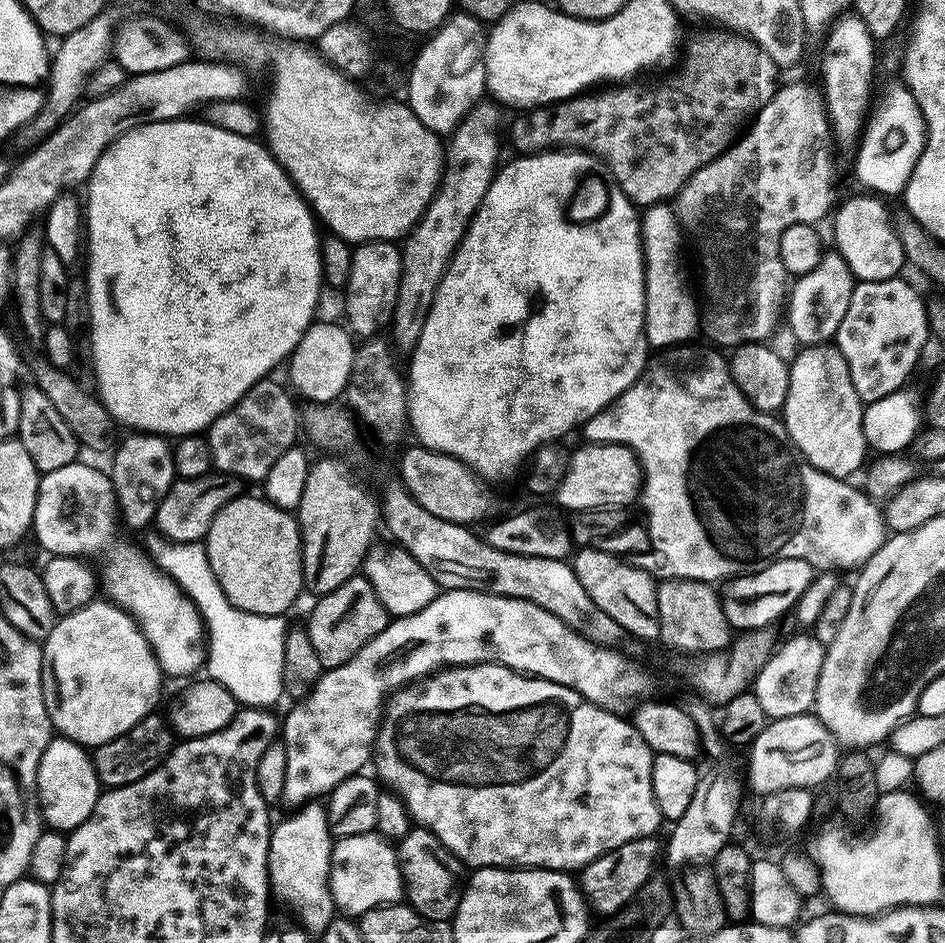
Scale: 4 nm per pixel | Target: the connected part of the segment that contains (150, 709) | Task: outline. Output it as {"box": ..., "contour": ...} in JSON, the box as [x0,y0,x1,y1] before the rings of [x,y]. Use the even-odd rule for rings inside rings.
{"box":[42,598,166,750],"contour":[[[97,598],[86,607],[77,612],[61,615],[56,624],[50,630],[48,639],[43,641],[42,651],[42,682],[44,683],[44,701],[48,717],[52,720],[52,727],[65,740],[72,740],[76,744],[83,744],[89,750],[95,750],[106,742],[110,742],[119,736],[125,736],[135,724],[140,724],[146,717],[157,711],[156,703],[160,700],[160,687],[166,681],[165,673],[159,662],[156,661],[154,650],[149,646],[148,640],[140,631],[140,625],[134,619],[131,612],[120,607],[115,602],[107,604],[103,598]],[[82,646],[82,656],[102,656],[102,664],[98,664],[102,670],[98,670],[102,676],[98,680],[52,680],[50,670],[50,658],[70,658],[70,648]]]}

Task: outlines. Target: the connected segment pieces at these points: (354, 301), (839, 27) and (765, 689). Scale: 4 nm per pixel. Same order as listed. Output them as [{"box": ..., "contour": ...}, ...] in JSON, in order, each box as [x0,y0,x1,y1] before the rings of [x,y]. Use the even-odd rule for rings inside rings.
[{"box":[342,240,401,338],"contour":[[[366,240],[352,248],[352,268],[349,270],[348,282],[342,295],[344,295],[344,312],[348,315],[347,327],[357,337],[358,335],[360,338],[375,337],[383,333],[380,332],[383,328],[387,329],[391,325],[392,311],[396,305],[400,285],[400,253],[401,249],[391,240]]]},{"box":[822,12,876,130],"contour":[[[855,12],[841,13],[829,25],[826,32],[826,54],[822,60],[822,92],[825,107],[836,130],[854,130],[860,124],[862,110],[866,104],[866,94],[874,70],[874,47],[876,41]]]},{"box":[754,635,826,720],"contour":[[[815,635],[794,636],[780,649],[773,651],[760,667],[754,681],[754,691],[762,710],[772,720],[787,716],[803,716],[813,711],[818,690],[818,678],[822,674],[822,662],[826,645],[818,642]]]}]

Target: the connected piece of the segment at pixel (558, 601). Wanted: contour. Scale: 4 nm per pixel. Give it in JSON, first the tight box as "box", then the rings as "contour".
{"box":[382,504,626,650],"contour":[[[420,504],[416,505],[416,512],[412,512],[412,508],[396,508],[396,524],[392,524],[392,516],[382,516],[382,522],[387,533],[394,536],[397,539],[395,541],[427,571],[434,570],[436,562],[440,560],[484,570],[492,577],[498,576],[502,580],[502,584],[491,584],[498,586],[498,595],[528,600],[542,606],[592,644],[612,650],[626,640],[624,629],[596,606],[567,561],[506,554],[488,545],[485,540],[479,537],[477,539],[471,527],[436,518]]]}

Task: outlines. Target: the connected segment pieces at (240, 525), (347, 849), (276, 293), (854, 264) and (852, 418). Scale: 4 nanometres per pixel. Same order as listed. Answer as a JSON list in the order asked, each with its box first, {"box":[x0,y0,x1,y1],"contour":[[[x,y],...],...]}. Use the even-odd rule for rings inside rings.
[{"box":[202,495,305,616],"contour":[[[233,495],[214,514],[202,543],[218,586],[235,608],[259,616],[284,616],[287,608],[299,598],[300,592],[305,591],[300,521],[289,509],[279,508],[271,500],[260,496]]]},{"box":[329,832,404,918],"contour":[[[379,832],[341,836],[332,845],[332,873],[329,876],[332,897],[341,913],[349,912],[352,918],[359,918],[366,910],[374,910],[383,904],[395,904],[404,896],[404,879],[400,877],[400,863],[396,848]]]},{"box":[86,118,322,438],"contour":[[[181,118],[176,120],[156,121],[153,124],[137,124],[129,132],[114,141],[98,158],[94,166],[91,178],[88,179],[86,191],[88,191],[88,204],[86,200],[86,256],[88,252],[88,280],[86,279],[86,295],[88,297],[88,314],[90,317],[90,333],[92,332],[92,364],[96,367],[96,382],[100,393],[98,399],[110,413],[112,419],[125,424],[125,429],[139,430],[141,432],[154,432],[165,438],[179,438],[203,433],[211,424],[219,418],[223,412],[235,406],[259,380],[269,375],[271,368],[276,368],[285,363],[296,349],[296,343],[306,334],[306,330],[314,322],[312,316],[316,312],[316,303],[320,300],[320,286],[322,287],[321,273],[321,243],[322,236],[316,233],[317,217],[314,215],[309,203],[300,195],[300,189],[292,183],[292,180],[284,173],[284,168],[271,154],[265,154],[266,148],[259,139],[242,134],[234,134],[226,130],[219,123],[203,124],[194,118]]]},{"box":[832,194,906,281],"contour":[[[876,194],[852,196],[834,212],[836,221],[832,228],[836,231],[835,251],[847,262],[857,281],[890,280],[901,275],[900,267],[905,267],[906,259],[897,225],[888,217],[884,209],[885,201]]]},{"box":[782,344,866,478],"contour":[[[828,344],[804,346],[799,351],[796,361],[793,359],[790,364],[790,390],[786,394],[786,402],[782,409],[784,429],[790,434],[792,444],[819,472],[841,478],[852,478],[852,475],[856,471],[859,473],[866,464],[865,405],[854,390],[854,382],[850,382],[850,370],[846,366],[846,358],[842,358],[838,349]]]}]

